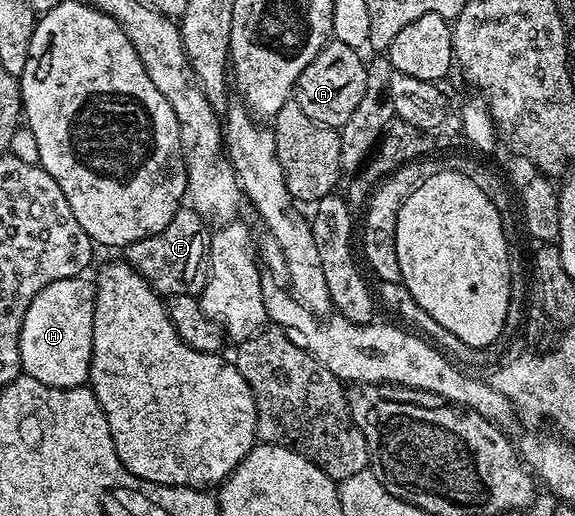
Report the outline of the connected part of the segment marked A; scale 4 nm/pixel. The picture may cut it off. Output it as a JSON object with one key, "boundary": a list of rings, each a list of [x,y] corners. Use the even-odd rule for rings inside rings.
{"boundary":[[[330,40],[324,48],[303,68],[295,87],[295,101],[311,120],[324,126],[340,128],[351,120],[351,112],[359,108],[359,100],[363,100],[363,92],[367,84],[365,71],[366,59],[355,48],[347,44]]]}

